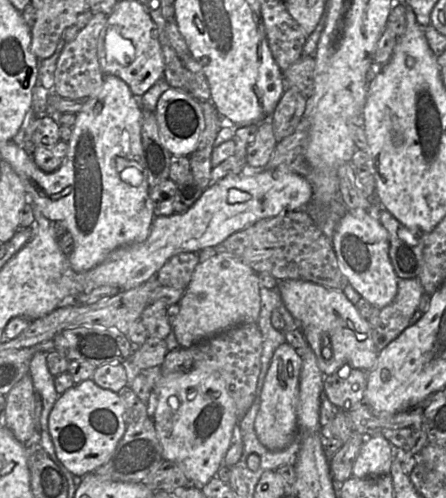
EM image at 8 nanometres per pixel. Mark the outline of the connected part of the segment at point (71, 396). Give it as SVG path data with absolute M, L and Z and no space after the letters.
M93 379L75 384L58 399L48 427L58 459L74 475L83 478L103 465L125 433L124 404L119 393L98 386Z

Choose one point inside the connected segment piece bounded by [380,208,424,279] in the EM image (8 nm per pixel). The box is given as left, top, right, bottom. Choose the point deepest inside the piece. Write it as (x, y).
(406, 245)

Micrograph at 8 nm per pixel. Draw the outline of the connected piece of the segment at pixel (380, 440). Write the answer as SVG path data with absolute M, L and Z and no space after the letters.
M383 436L367 438L354 462L352 476L363 479L389 475L394 458L393 447Z

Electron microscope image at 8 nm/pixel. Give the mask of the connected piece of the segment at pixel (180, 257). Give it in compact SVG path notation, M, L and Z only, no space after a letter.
M196 252L178 253L160 268L156 278L162 286L186 290L199 263L199 254Z

